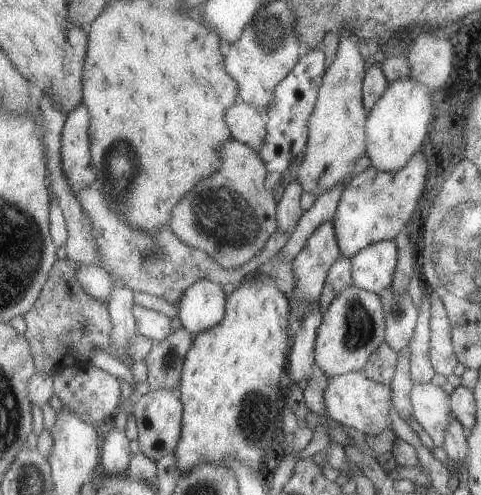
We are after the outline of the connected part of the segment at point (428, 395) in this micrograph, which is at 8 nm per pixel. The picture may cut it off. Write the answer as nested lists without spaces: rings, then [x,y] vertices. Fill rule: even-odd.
[[[433,383],[416,384],[412,390],[414,416],[425,426],[437,446],[445,446],[446,432],[455,414],[450,394]]]

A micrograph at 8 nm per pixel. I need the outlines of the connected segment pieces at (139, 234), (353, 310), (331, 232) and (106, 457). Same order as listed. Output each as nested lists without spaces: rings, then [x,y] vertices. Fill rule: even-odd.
[[[98,183],[81,191],[77,196],[94,220],[98,251],[106,261],[103,266],[113,274],[113,278],[117,278],[115,281],[127,283],[135,293],[141,291],[161,297],[177,305],[177,308],[187,289],[199,279],[215,281],[222,285],[227,282],[235,286],[241,284],[247,276],[257,272],[262,265],[274,257],[291,238],[289,232],[276,232],[253,260],[247,261],[247,264],[242,267],[226,269],[204,250],[189,247],[171,228],[163,228],[155,234],[147,234],[149,231],[143,232],[143,229],[131,225],[130,221],[122,218],[117,208],[110,207],[110,201],[98,189]]]
[[[351,285],[324,314],[316,336],[316,364],[330,378],[362,371],[373,352],[386,341],[386,320],[381,294]]]
[[[334,222],[323,223],[315,234],[309,238],[305,248],[299,253],[299,256],[292,262],[294,275],[296,276],[296,285],[291,292],[287,292],[291,310],[294,311],[297,319],[306,317],[315,307],[320,304],[320,298],[327,282],[328,272],[335,262],[342,255],[342,250],[339,246],[338,234]]]
[[[109,425],[103,429],[101,461],[103,470],[112,477],[125,474],[131,462],[129,438],[120,428]]]

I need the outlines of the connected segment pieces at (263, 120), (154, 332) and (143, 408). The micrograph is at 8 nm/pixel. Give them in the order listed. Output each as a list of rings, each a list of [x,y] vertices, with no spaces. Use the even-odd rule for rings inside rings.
[[[239,99],[226,112],[226,121],[233,138],[248,144],[258,153],[264,147],[268,120],[263,109]]]
[[[134,305],[133,312],[137,321],[138,332],[155,342],[165,340],[172,333],[172,320],[164,312],[141,305]]]
[[[175,389],[150,390],[138,398],[133,412],[139,430],[138,442],[140,451],[155,462],[167,454],[176,452],[183,428],[183,401],[181,393]]]

